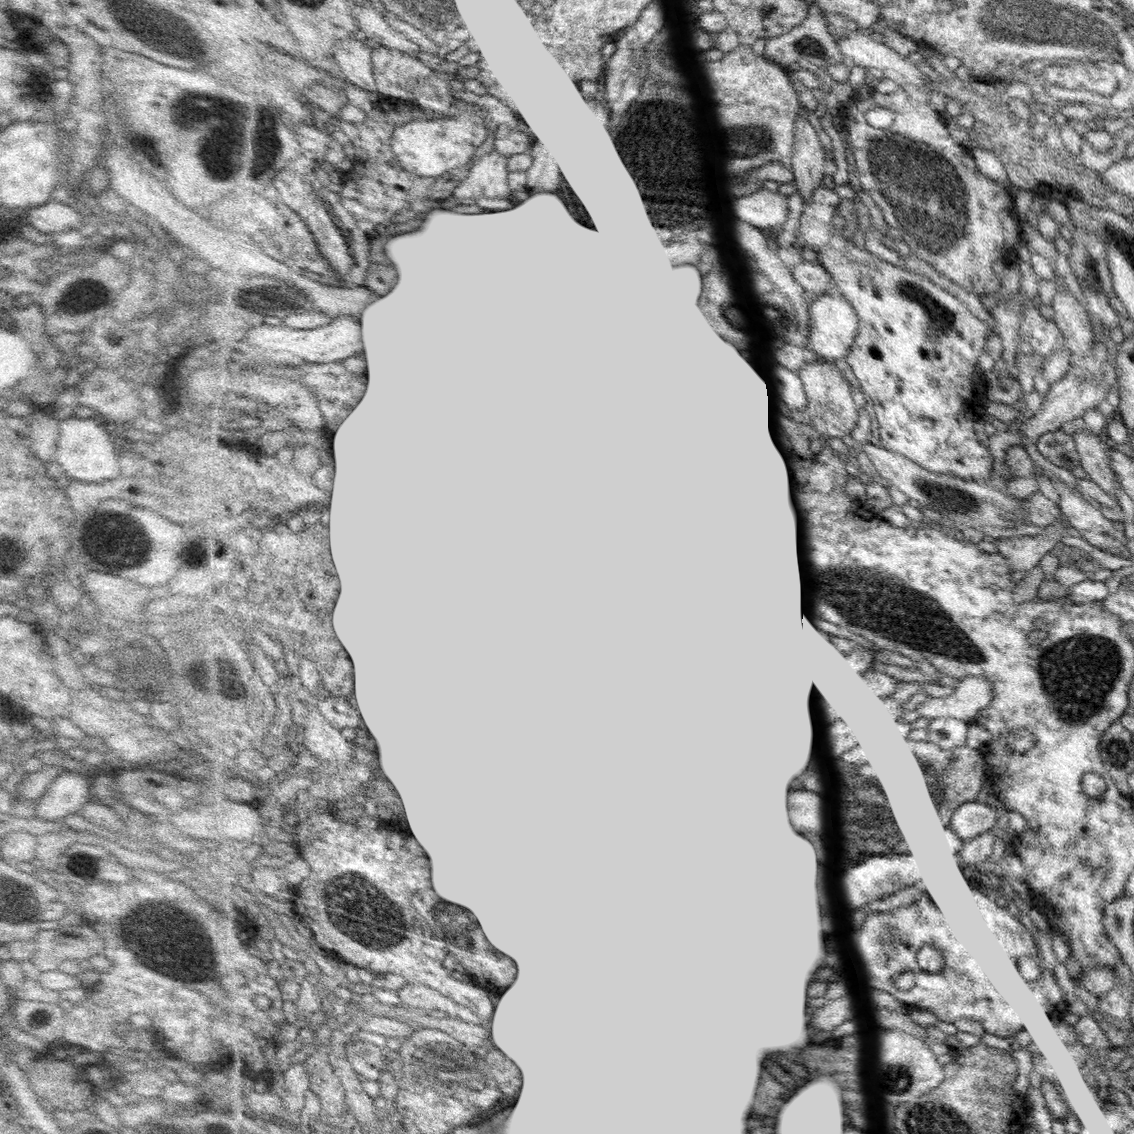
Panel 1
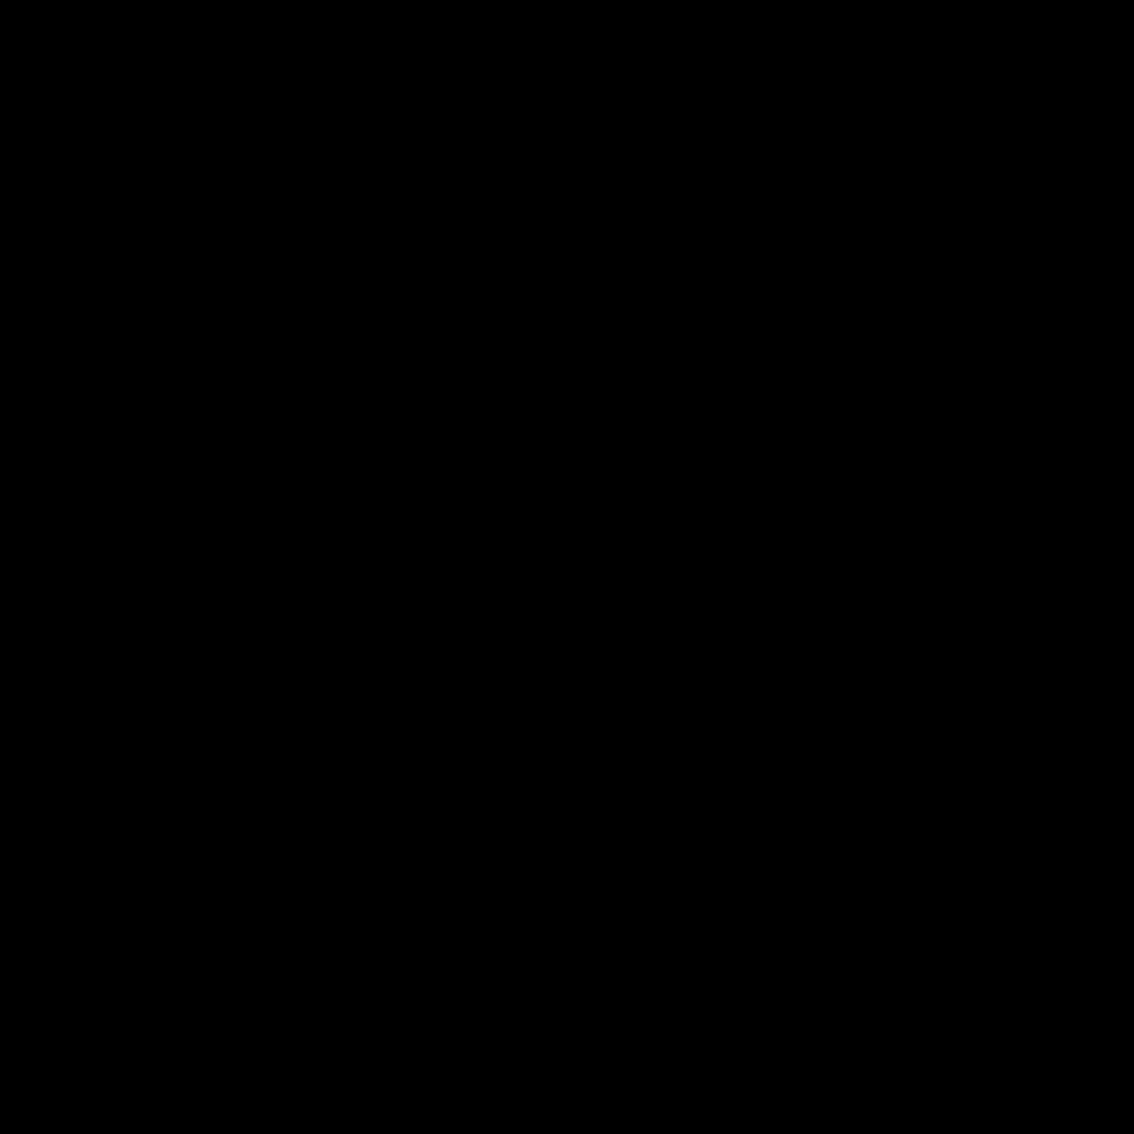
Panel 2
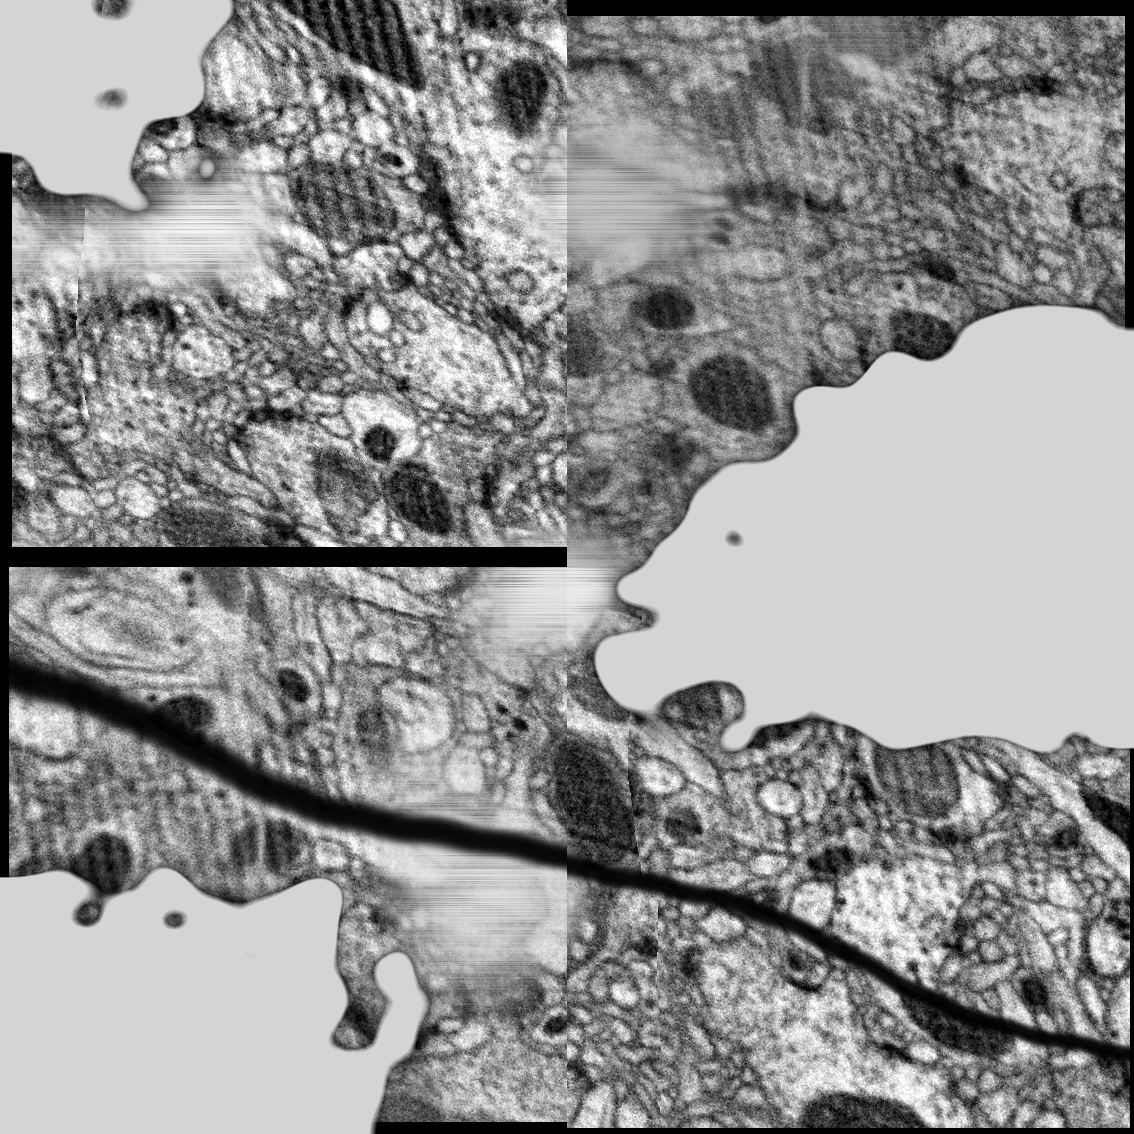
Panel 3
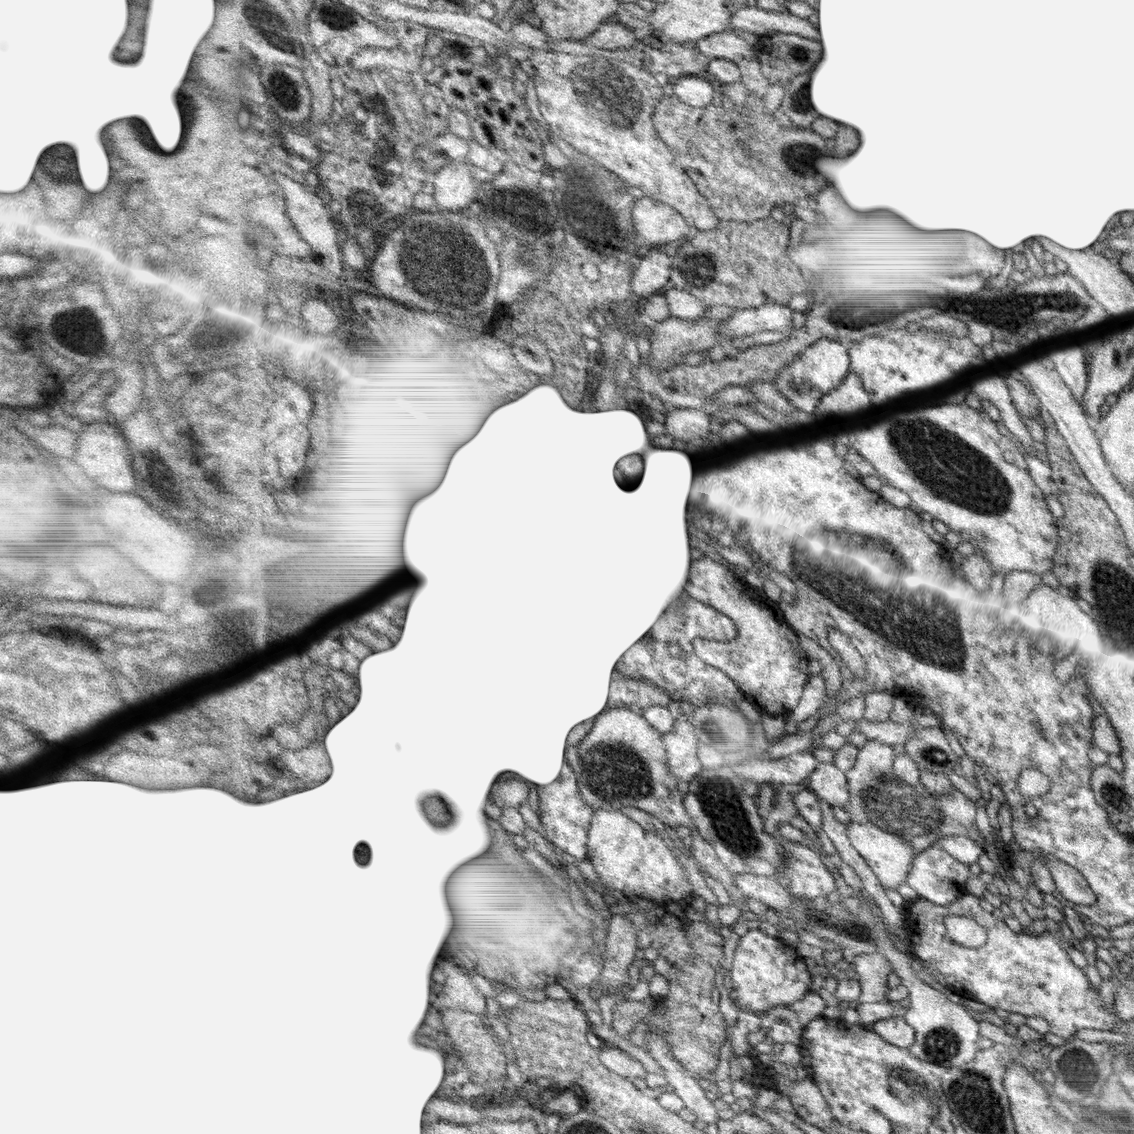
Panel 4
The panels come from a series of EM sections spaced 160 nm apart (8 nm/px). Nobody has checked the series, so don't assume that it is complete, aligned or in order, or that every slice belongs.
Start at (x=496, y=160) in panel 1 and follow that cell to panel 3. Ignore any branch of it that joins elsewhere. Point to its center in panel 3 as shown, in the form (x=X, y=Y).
(x=465, y=772)

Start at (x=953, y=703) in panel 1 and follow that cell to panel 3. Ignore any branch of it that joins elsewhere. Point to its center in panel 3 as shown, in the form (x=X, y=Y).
(x=369, y=129)

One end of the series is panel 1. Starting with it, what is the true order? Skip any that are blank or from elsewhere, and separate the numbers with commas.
1, 3, 4

